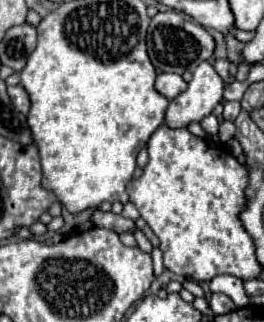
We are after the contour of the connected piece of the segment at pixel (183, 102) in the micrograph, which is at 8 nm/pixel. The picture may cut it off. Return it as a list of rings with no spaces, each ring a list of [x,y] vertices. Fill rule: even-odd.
[[[202,62],[196,70],[188,88],[170,100],[166,110],[166,124],[170,128],[186,128],[192,122],[200,122],[212,114],[214,106],[222,100],[224,80],[216,74],[210,62]]]

